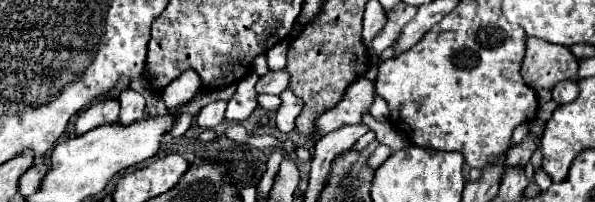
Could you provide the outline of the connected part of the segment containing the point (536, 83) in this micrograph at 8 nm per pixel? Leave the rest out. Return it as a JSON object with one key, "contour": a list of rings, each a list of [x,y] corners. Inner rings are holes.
{"contour":[[[528,38],[526,50],[532,50],[522,60],[520,74],[524,82],[532,90],[554,88],[560,80],[578,80],[576,68],[578,60],[572,56],[568,48],[560,48],[560,44],[548,44],[544,40]]]}

